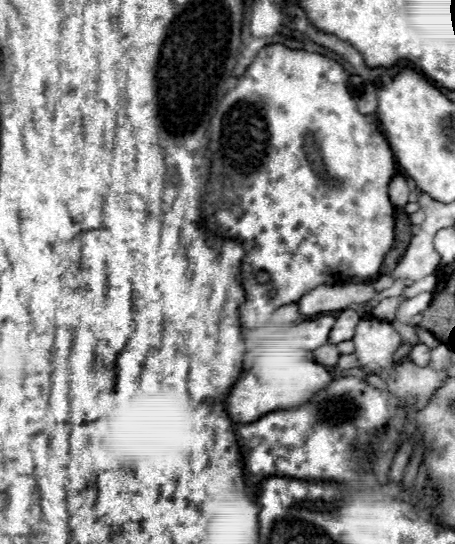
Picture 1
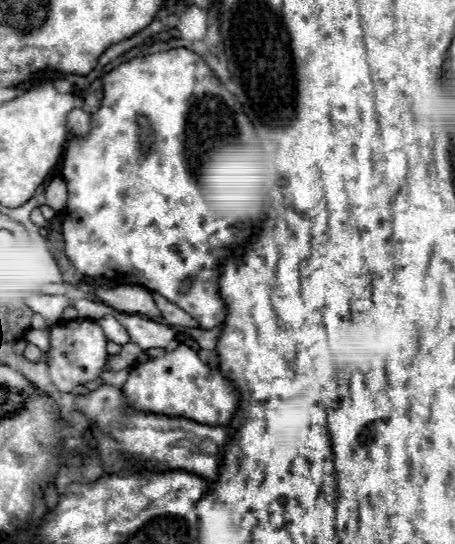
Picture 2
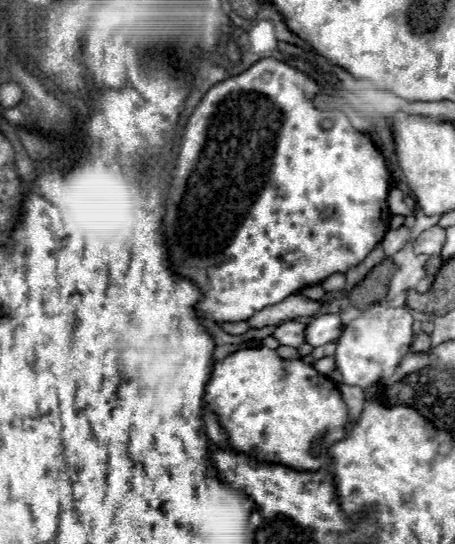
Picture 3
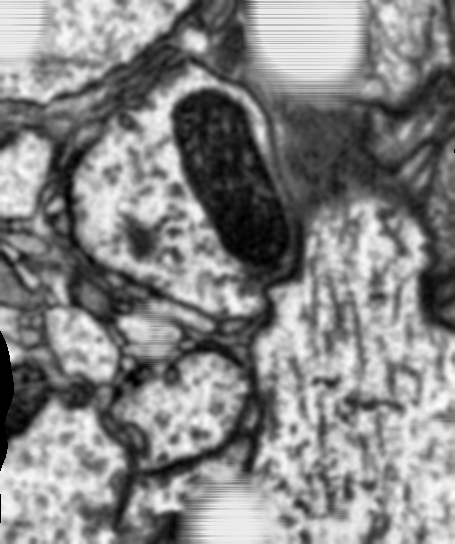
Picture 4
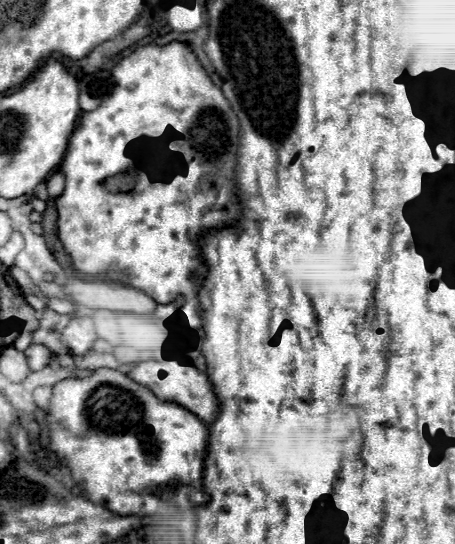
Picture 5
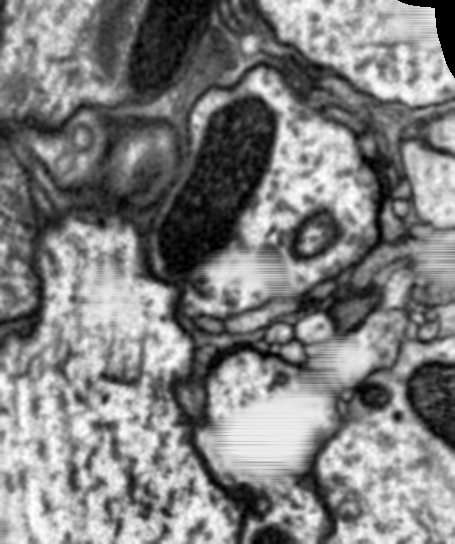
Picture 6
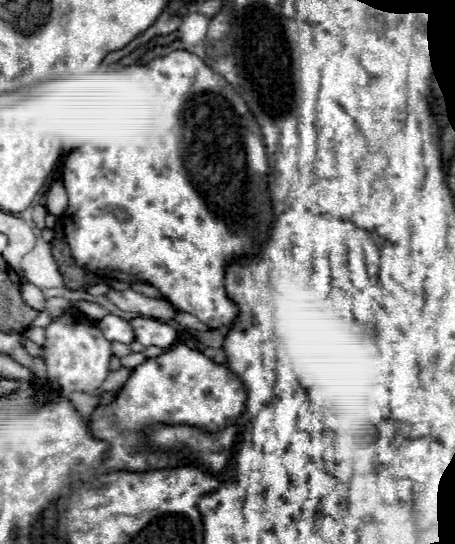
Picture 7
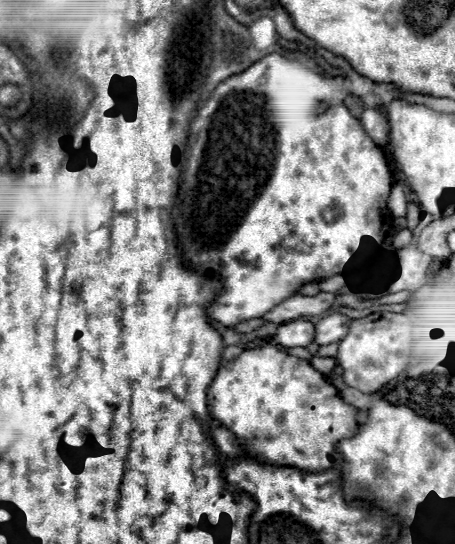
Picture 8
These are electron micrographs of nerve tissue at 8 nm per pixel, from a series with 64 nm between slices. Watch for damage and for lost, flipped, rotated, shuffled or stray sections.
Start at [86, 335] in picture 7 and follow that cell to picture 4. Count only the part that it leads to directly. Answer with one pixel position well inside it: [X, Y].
[82, 346]

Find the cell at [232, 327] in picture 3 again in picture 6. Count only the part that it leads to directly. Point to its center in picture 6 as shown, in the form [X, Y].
[206, 324]

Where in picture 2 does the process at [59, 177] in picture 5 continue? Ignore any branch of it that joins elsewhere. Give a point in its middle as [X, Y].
[56, 192]

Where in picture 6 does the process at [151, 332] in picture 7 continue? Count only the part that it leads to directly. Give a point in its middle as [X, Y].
[280, 333]

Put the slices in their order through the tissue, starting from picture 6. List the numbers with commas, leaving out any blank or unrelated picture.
6, 4, 3, 8, 7, 2, 1, 5

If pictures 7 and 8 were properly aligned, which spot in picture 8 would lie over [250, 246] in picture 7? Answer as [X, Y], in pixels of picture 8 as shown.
[204, 246]

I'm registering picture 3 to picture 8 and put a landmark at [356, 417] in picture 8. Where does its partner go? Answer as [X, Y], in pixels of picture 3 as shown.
[356, 417]

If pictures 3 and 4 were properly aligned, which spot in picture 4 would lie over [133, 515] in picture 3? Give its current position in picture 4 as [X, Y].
[321, 515]

